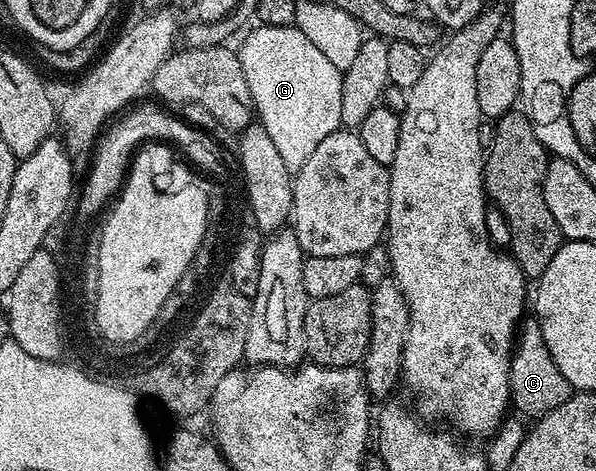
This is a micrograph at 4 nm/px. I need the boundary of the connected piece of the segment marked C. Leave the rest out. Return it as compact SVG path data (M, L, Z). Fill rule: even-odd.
M526 320L515 338L513 358L509 364L509 400L512 408L526 413L521 414L526 418L536 419L555 411L555 407L563 407L574 392L567 379L563 379L563 371L555 367L555 359L551 359L551 351L547 351L547 343L543 343L543 331L536 320Z

